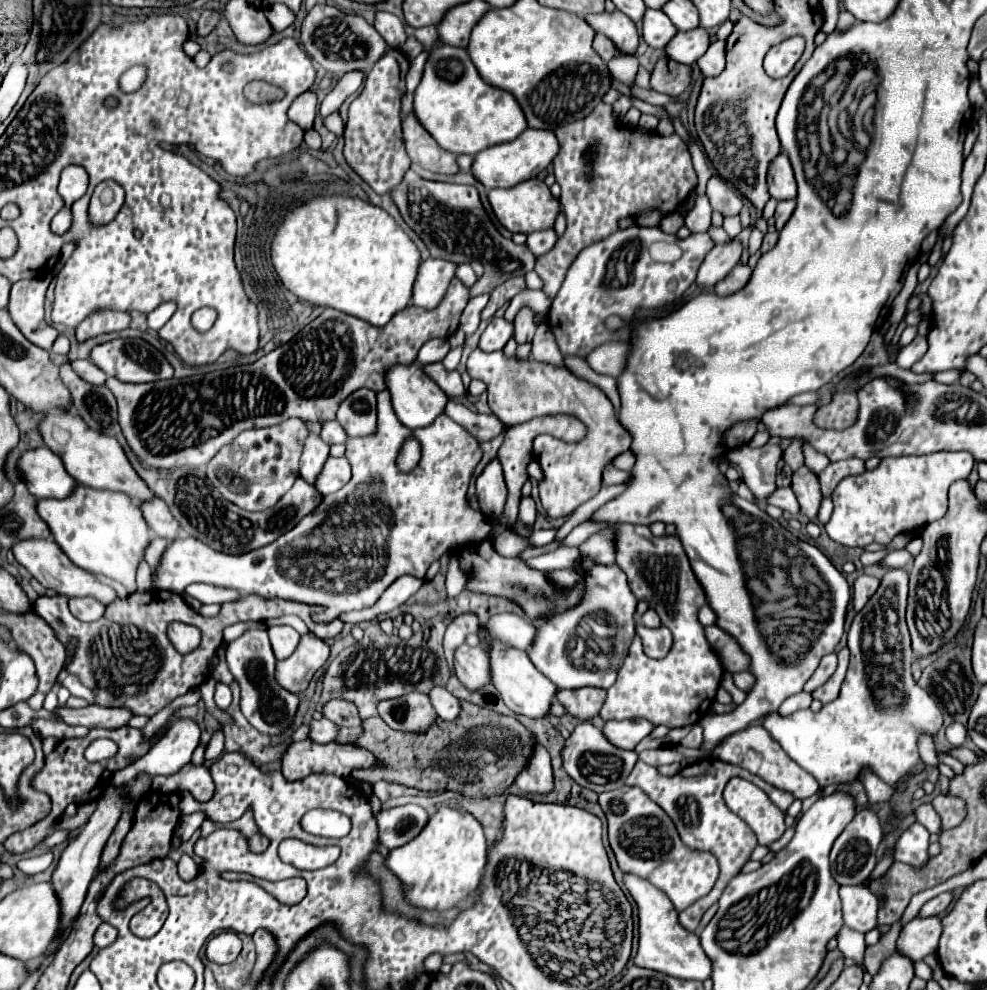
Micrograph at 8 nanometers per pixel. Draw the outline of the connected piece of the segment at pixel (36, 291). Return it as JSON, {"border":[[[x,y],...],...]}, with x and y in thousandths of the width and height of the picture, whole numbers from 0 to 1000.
{"border":[[[52,276],[37,282],[24,282],[12,288],[8,314],[28,344],[51,355],[59,332],[45,324],[45,298],[54,282]]]}

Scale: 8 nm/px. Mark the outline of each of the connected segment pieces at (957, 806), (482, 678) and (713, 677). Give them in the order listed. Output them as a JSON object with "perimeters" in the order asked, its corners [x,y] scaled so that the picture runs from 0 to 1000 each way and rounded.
{"perimeters":[[[[948,803],[948,805],[944,807],[944,815],[946,815],[948,821],[954,825],[954,835],[956,835],[956,839],[973,833],[973,829],[979,825],[979,811],[975,811],[975,807],[971,807],[971,805]]],[[[468,649],[460,660],[460,678],[476,698],[490,694],[492,690],[496,690],[494,660],[486,652],[476,654]]],[[[596,524],[580,534],[571,544],[571,551],[586,553],[598,540],[614,532],[622,532],[624,536],[624,571],[634,579],[640,599],[646,607],[655,607],[659,615],[669,621],[671,631],[683,641],[683,652],[673,666],[660,666],[653,662],[649,644],[644,641],[638,660],[626,678],[624,690],[616,696],[608,724],[612,728],[652,724],[663,732],[675,732],[679,736],[703,732],[719,718],[732,686],[729,666],[717,652],[713,633],[707,627],[707,615],[715,609],[715,601],[699,575],[691,548],[683,540],[663,542],[652,530],[606,528]]]]}

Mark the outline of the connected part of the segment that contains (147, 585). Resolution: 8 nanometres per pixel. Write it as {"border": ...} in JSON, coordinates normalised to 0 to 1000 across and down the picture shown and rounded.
{"border":[[[146,565],[138,577],[138,589],[140,589],[140,597],[152,597],[154,595],[154,577]]]}

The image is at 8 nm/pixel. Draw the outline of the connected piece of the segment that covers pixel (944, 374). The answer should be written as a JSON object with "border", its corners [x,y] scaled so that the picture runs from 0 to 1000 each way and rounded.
{"border":[[[960,374],[960,375],[953,375],[948,376],[946,378],[946,385],[954,388],[966,388],[972,385],[975,379],[974,375],[971,374]]]}

